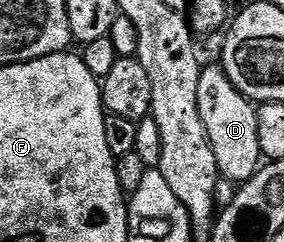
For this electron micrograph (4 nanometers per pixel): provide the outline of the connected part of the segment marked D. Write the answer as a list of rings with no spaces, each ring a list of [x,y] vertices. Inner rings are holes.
[[[205,64],[198,79],[198,109],[202,123],[208,132],[210,143],[214,147],[214,159],[218,159],[221,178],[228,177],[235,183],[243,183],[262,167],[260,151],[260,124],[256,114],[257,106],[226,75],[219,64]]]

